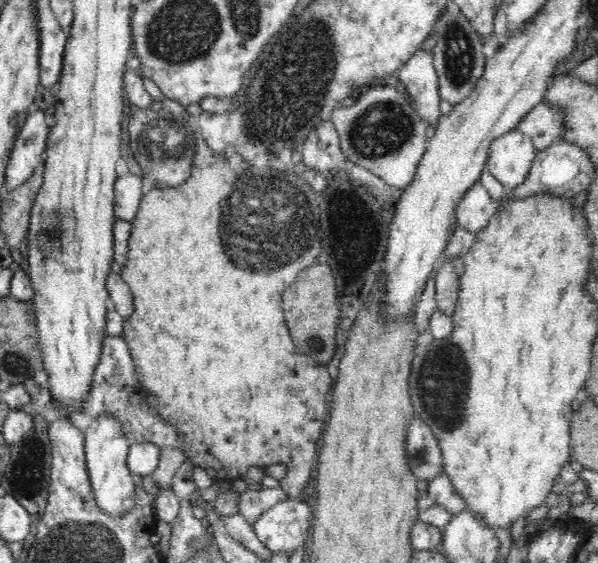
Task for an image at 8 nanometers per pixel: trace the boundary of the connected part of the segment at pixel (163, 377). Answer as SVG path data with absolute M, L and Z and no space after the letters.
M198 127L189 131L195 141L195 157L192 165L192 173L184 183L177 186L162 186L152 188L140 201L138 213L132 221L131 239L128 246L128 257L126 263L121 266L120 275L130 286L134 296L134 313L124 318L123 336L124 342L128 344L134 364L136 364L137 377L142 387L146 390L146 404L154 412L158 412L162 418L166 418L170 424L174 424L180 432L180 438L188 446L184 451L185 459L192 462L192 466L201 467L206 470L212 479L227 485L228 489L223 491L213 502L213 507L220 515L238 514L238 501L240 494L232 490L232 483L236 479L246 476L248 469L257 465L264 469L267 465L284 464L286 476L280 480L280 488L286 492L287 498L292 500L301 499L303 489L308 487L310 471L316 457L316 447L320 441L320 435L325 430L328 417L328 405L326 400L330 396L332 384L327 366L319 361L300 354L295 349L295 344L289 327L284 323L282 313L282 293L288 285L292 285L294 277L298 277L300 271L316 263L316 257L320 255L320 231L328 229L328 194L318 195L314 189L302 177L290 175L292 172L281 172L268 168L270 155L258 155L254 161L242 163L232 169L230 161L222 156L215 156L215 151L206 144L202 131Z

